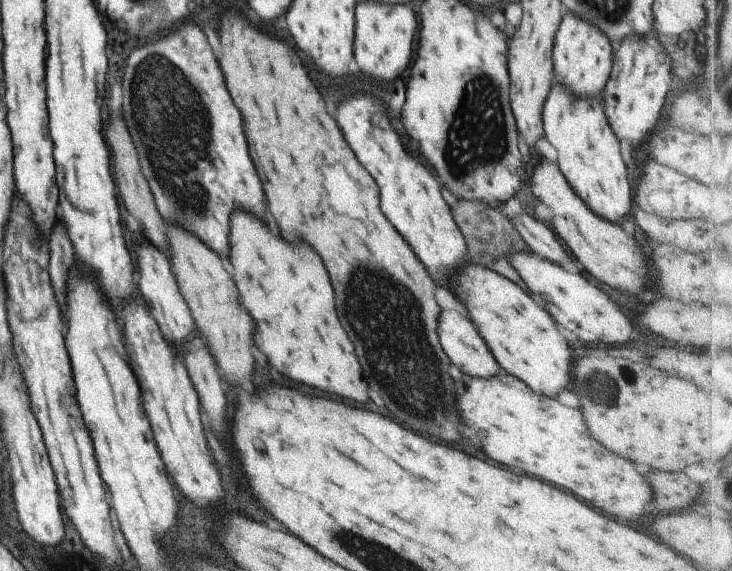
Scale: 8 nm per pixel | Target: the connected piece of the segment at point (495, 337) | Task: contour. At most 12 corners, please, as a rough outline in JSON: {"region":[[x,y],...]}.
{"region":[[465,262],[453,290],[503,370],[557,400],[573,368],[555,321]]}

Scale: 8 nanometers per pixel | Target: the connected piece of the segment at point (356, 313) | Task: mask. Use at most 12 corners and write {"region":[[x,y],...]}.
{"region":[[237,12],[227,90],[393,420],[455,444],[435,284],[295,52]]}

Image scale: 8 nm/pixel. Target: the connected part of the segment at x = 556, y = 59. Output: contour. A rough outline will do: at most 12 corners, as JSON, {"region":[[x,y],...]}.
{"region":[[562,13],[552,44],[554,81],[601,96],[613,51],[605,34]]}

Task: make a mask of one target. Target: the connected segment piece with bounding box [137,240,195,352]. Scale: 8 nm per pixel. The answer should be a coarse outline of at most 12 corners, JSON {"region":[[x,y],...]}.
{"region":[[137,248],[139,290],[179,352],[193,326],[166,256]]}

